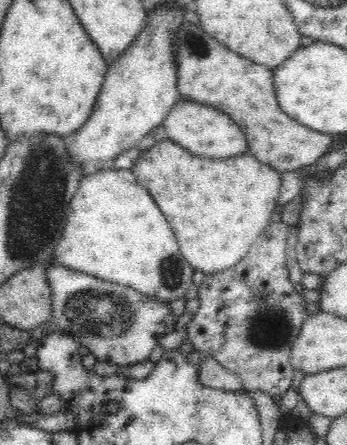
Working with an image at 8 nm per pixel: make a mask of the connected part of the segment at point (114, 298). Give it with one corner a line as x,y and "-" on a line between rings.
48,266
44,278
50,286
54,329
86,345
100,362
129,366
144,361
158,345
158,339
174,331
176,318
168,303
128,286
105,282
64,266

